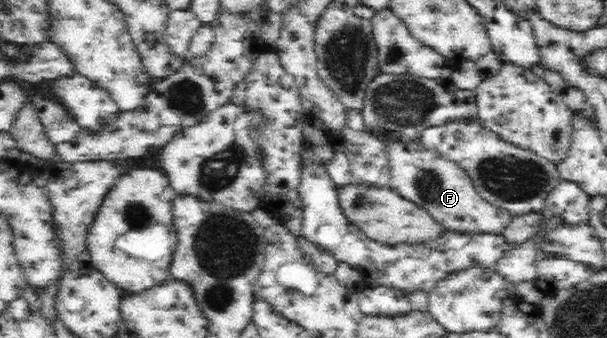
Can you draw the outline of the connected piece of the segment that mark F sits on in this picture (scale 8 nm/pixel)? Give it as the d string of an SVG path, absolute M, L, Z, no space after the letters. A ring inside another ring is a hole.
M419 140L417 141L395 141L387 144L387 153L389 153L389 162L391 167L391 178L387 186L391 187L397 194L411 199L425 207L425 209L434 216L440 224L453 232L477 233L477 234L501 234L513 220L507 210L487 202L482 196L479 196L476 186L473 184L467 171L441 153L427 149Z

